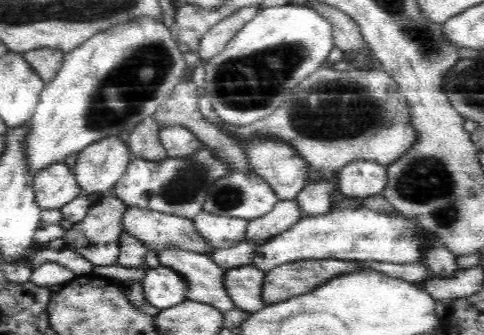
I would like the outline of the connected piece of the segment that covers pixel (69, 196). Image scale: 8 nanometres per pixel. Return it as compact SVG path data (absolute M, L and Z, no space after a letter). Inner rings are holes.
M54 161L34 174L36 204L42 210L61 209L83 194L76 180L74 169L64 161Z

